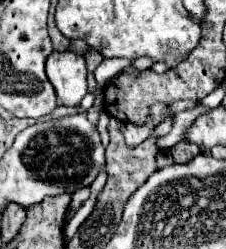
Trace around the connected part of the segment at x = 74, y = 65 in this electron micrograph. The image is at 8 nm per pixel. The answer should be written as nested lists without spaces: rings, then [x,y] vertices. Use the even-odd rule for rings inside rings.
[[[53,52],[47,58],[47,78],[55,88],[59,104],[63,106],[79,106],[81,98],[87,94],[85,76],[85,58],[75,52]]]

